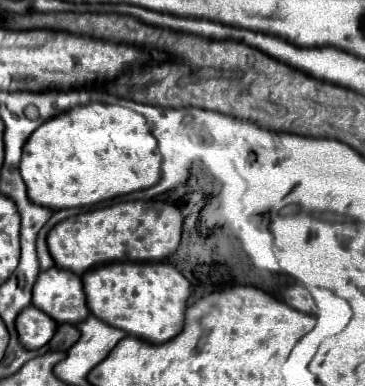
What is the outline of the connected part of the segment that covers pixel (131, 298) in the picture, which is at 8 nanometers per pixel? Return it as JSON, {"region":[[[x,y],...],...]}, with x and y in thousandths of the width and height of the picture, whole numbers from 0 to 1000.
{"region":[[[304,679],[227,710],[238,793],[282,834],[381,870],[414,891],[447,891],[501,855],[518,725],[452,679]]]}

